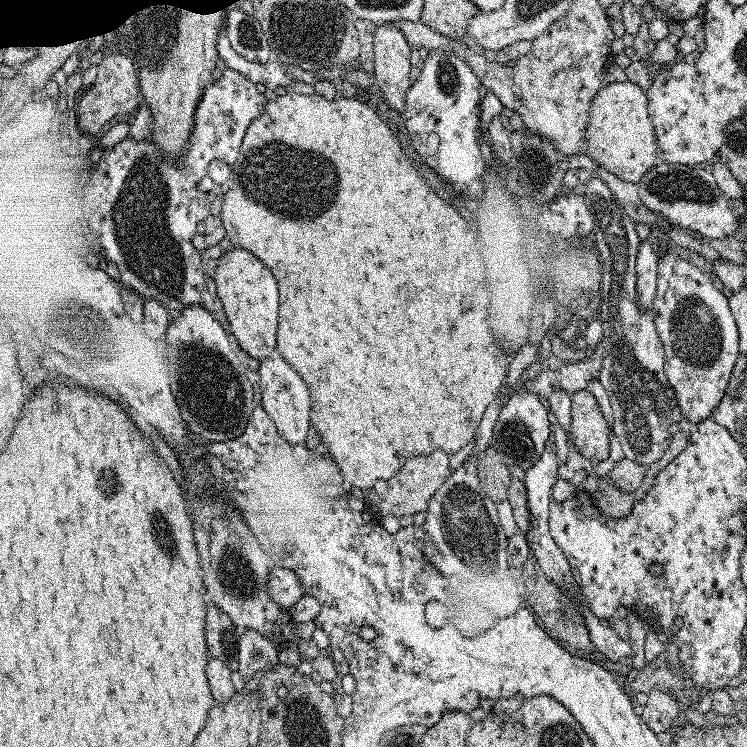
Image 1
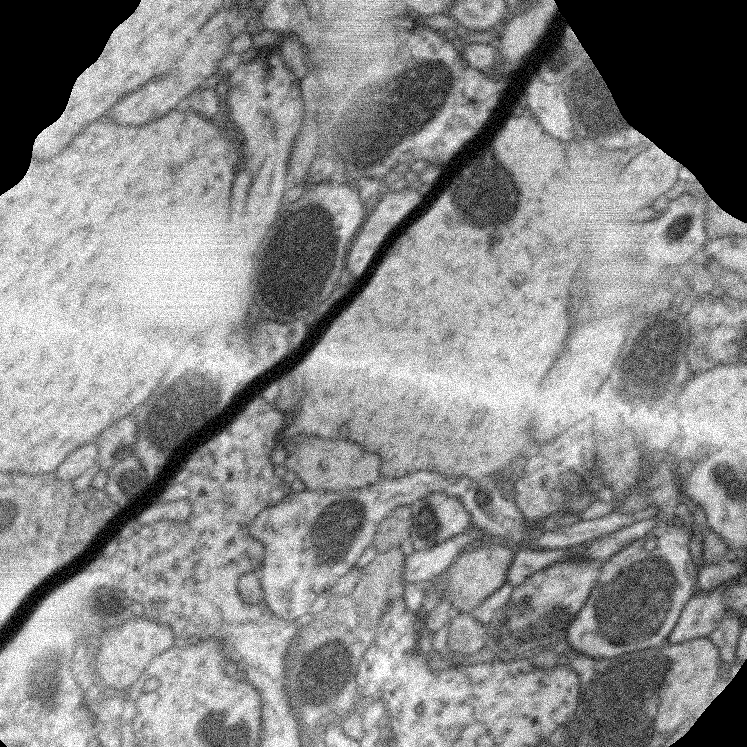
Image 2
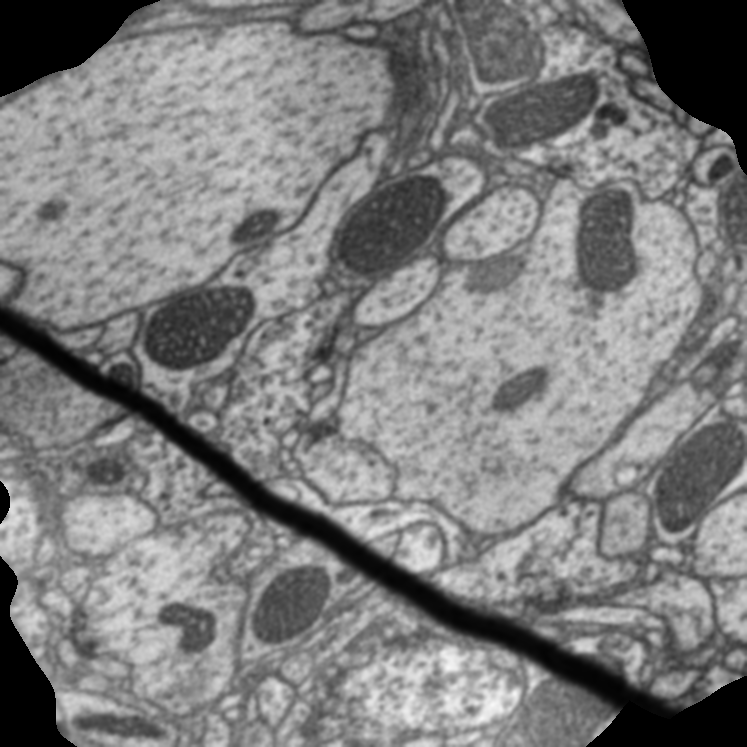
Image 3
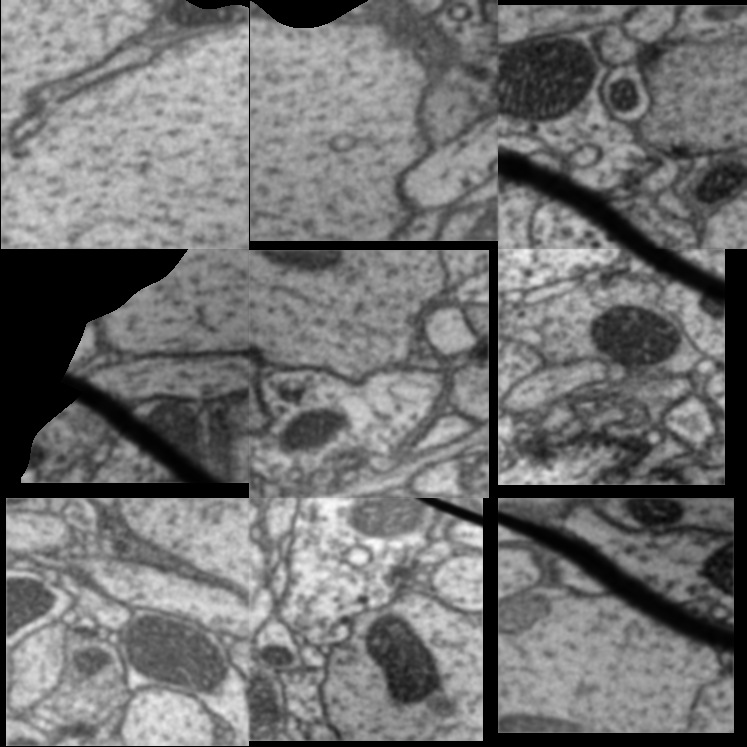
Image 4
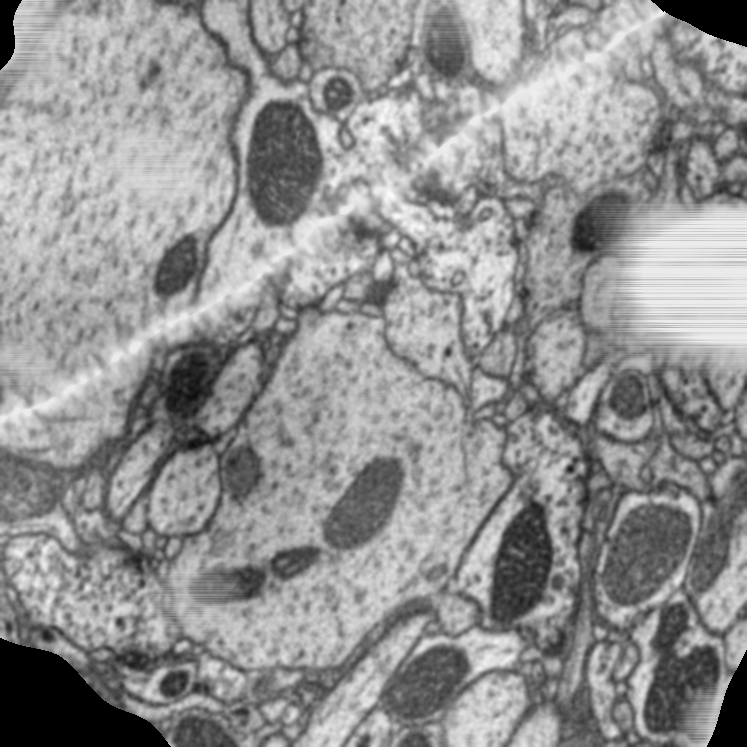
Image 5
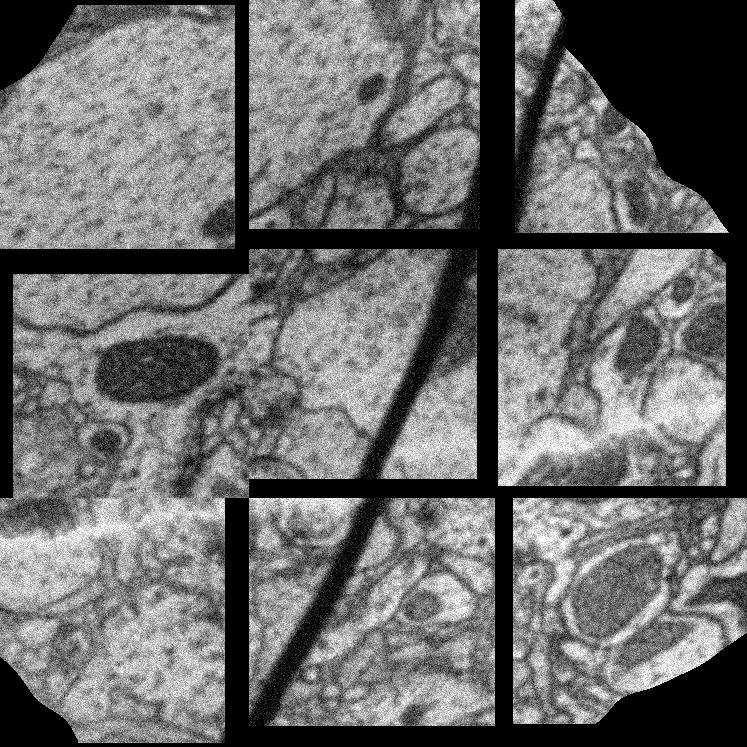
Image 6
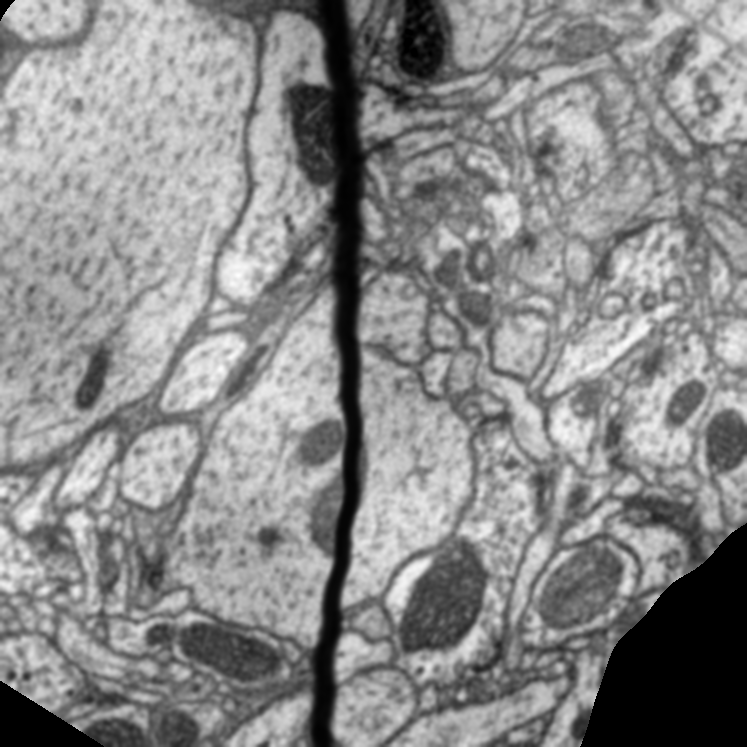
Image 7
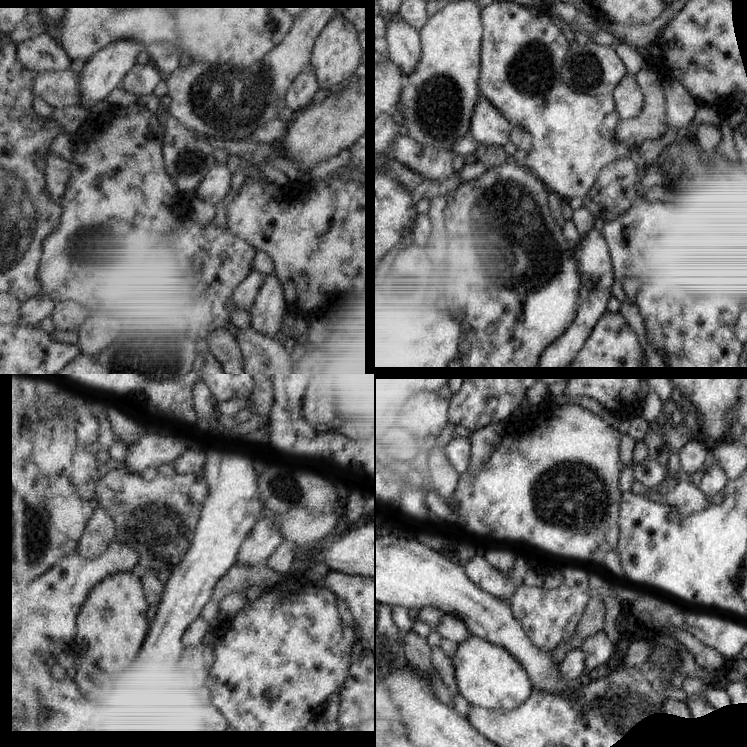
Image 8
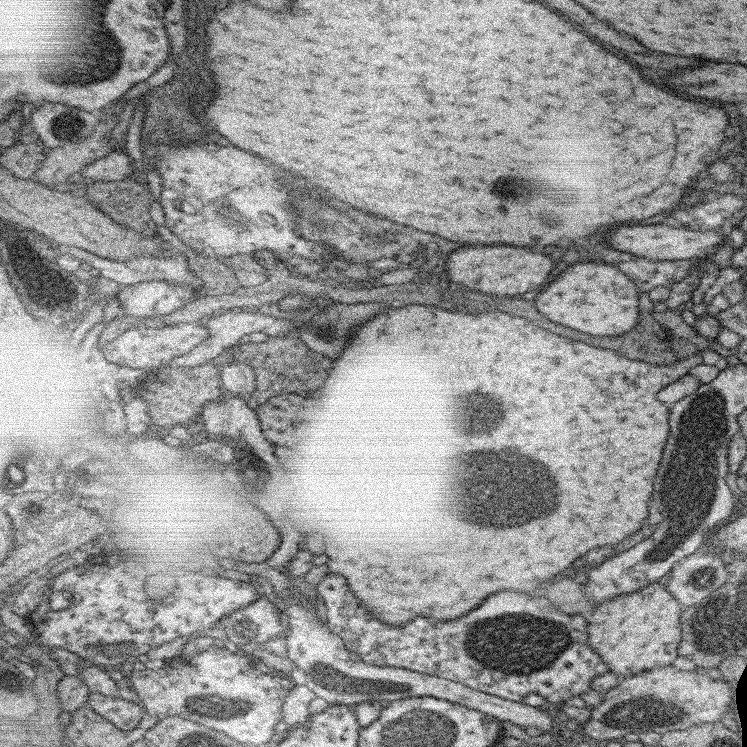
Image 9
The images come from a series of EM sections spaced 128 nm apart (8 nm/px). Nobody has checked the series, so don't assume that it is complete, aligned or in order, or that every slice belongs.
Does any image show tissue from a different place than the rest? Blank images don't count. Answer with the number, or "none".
8

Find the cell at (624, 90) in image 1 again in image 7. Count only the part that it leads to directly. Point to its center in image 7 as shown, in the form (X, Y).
(368, 710)

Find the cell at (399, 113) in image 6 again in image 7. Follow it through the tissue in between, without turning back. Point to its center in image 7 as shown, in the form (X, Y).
(82, 481)

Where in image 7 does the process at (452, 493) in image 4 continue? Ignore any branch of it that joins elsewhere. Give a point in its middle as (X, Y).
(570, 420)

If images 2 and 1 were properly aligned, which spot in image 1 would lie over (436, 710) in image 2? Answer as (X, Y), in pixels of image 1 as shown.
(660, 552)

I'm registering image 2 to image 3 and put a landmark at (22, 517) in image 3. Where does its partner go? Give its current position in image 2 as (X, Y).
(42, 665)

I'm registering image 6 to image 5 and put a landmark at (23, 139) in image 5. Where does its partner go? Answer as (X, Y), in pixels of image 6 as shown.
(50, 100)

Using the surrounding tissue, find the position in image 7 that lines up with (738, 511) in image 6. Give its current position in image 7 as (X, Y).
(515, 701)

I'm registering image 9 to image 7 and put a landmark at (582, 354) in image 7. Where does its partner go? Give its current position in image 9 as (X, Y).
(215, 599)

